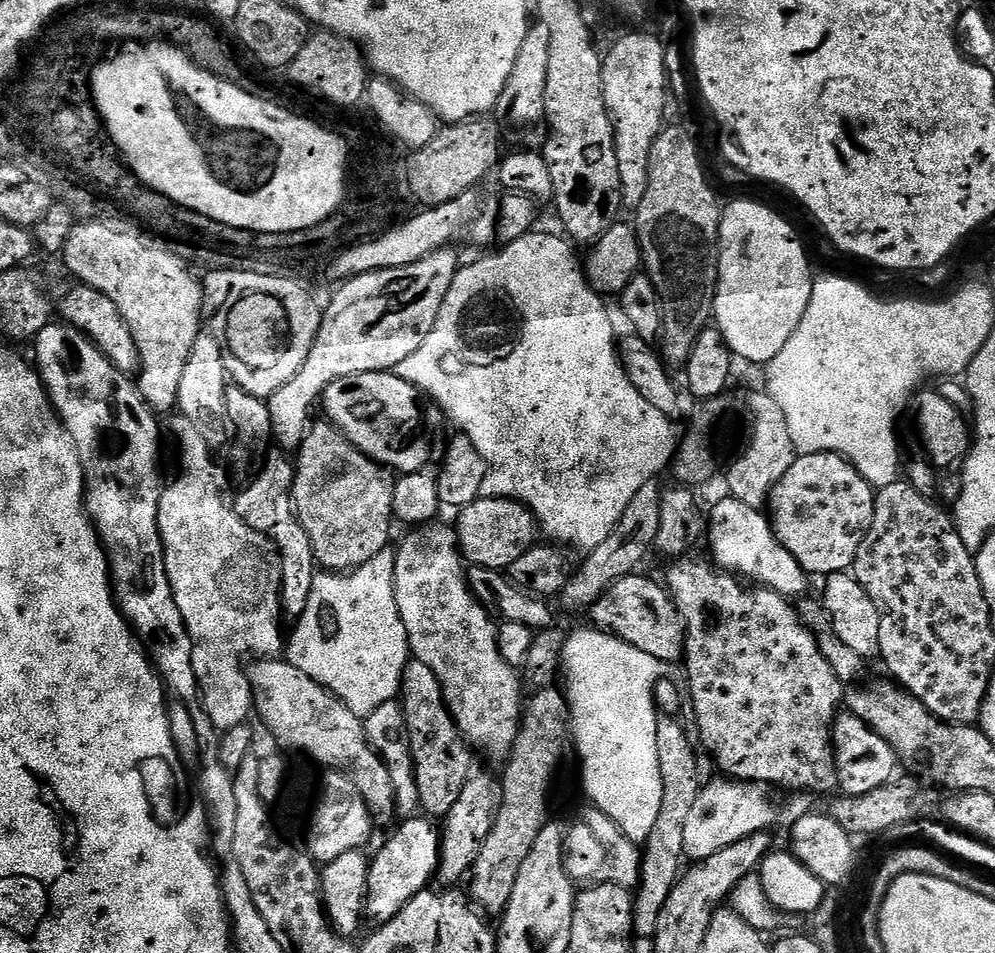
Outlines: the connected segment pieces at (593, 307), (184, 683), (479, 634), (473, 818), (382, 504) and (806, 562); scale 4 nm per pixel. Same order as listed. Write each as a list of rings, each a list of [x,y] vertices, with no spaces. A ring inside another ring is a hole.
[[[533,230],[521,240],[503,247],[497,256],[488,256],[485,260],[476,260],[472,265],[461,267],[456,273],[454,282],[442,302],[442,310],[434,322],[434,330],[418,346],[418,350],[406,358],[394,369],[398,378],[415,384],[429,400],[440,405],[440,411],[449,421],[452,420],[461,428],[463,435],[478,450],[484,460],[486,471],[482,482],[481,496],[516,500],[525,504],[536,515],[539,531],[549,536],[549,541],[568,548],[591,550],[602,545],[619,526],[619,520],[626,513],[626,508],[633,501],[638,490],[653,483],[660,471],[667,469],[676,458],[678,431],[673,421],[658,406],[650,406],[646,398],[630,382],[620,365],[618,355],[618,336],[612,333],[612,320],[604,309],[605,301],[600,293],[592,289],[588,277],[576,265],[576,256],[572,253],[573,245],[563,235],[551,236],[548,232]]]
[[[53,322],[41,330],[34,341],[36,360],[34,367],[40,374],[40,381],[48,389],[52,407],[64,421],[74,446],[82,458],[86,487],[84,506],[92,521],[93,529],[106,549],[110,583],[114,599],[125,620],[132,625],[137,637],[142,641],[152,667],[160,674],[161,681],[170,697],[168,721],[170,734],[178,741],[176,753],[185,769],[196,770],[202,764],[202,743],[196,716],[192,713],[192,700],[197,699],[196,671],[192,661],[192,639],[186,630],[182,610],[174,602],[170,582],[164,565],[164,547],[158,530],[158,506],[162,491],[160,480],[160,424],[157,413],[148,407],[140,396],[137,381],[131,375],[114,366],[102,350],[84,332],[71,328],[63,322]]]
[[[433,522],[427,526],[419,527],[412,530],[408,537],[401,542],[400,548],[395,549],[396,569],[394,570],[394,586],[396,587],[396,601],[398,602],[398,610],[402,618],[402,626],[406,626],[406,634],[408,635],[408,647],[411,655],[422,661],[428,666],[436,676],[440,688],[444,691],[444,703],[448,706],[448,715],[453,722],[460,728],[461,737],[468,742],[473,749],[481,748],[488,756],[507,757],[512,751],[516,736],[520,732],[520,721],[522,719],[522,700],[520,704],[520,680],[516,677],[517,669],[504,659],[504,655],[500,652],[500,637],[498,635],[498,624],[490,615],[488,609],[482,607],[476,600],[476,596],[472,589],[468,586],[468,578],[466,575],[466,564],[460,554],[458,541],[456,539],[455,527],[448,528],[441,522]]]
[[[474,766],[467,774],[466,786],[462,786],[462,794],[458,794],[458,802],[454,802],[454,810],[443,817],[442,835],[440,838],[439,879],[444,879],[445,885],[452,886],[455,880],[460,880],[471,873],[474,862],[478,858],[478,850],[482,850],[482,842],[486,842],[486,834],[490,834],[492,822],[496,819],[496,811],[500,808],[502,795],[501,785],[487,772]]]
[[[313,423],[295,457],[292,501],[302,530],[310,537],[317,565],[343,574],[360,568],[389,547],[394,525],[394,484],[388,481],[389,473],[354,447],[335,424],[323,423]]]
[[[819,452],[809,456],[797,455],[794,466],[782,474],[774,486],[770,497],[770,523],[776,533],[778,542],[794,554],[794,558],[804,567],[804,571],[813,577],[827,578],[835,572],[848,572],[856,560],[858,546],[864,533],[870,530],[874,510],[876,509],[876,492],[871,484],[858,474],[853,464],[833,452]]]

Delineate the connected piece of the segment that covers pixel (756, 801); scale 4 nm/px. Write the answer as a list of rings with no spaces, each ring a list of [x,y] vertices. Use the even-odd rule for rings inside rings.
[[[719,778],[701,787],[698,798],[690,808],[689,817],[683,824],[683,850],[685,857],[694,862],[705,860],[718,850],[732,846],[744,837],[761,831],[762,825],[769,821],[772,825],[790,830],[798,820],[812,814],[817,806],[811,792],[794,792],[787,795],[788,801],[772,810],[766,808],[768,802],[761,785],[731,778]],[[762,822],[764,824],[759,824]]]

